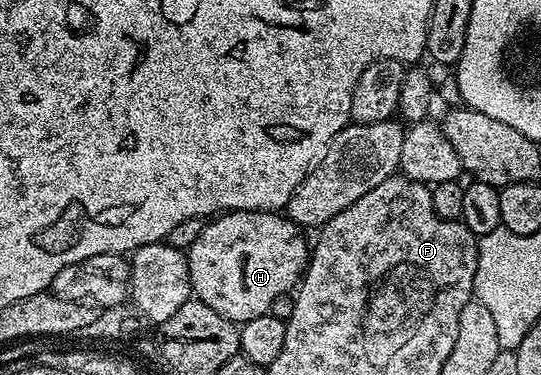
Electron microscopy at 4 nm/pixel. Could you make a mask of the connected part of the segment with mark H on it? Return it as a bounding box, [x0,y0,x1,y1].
[186,211,308,325]

